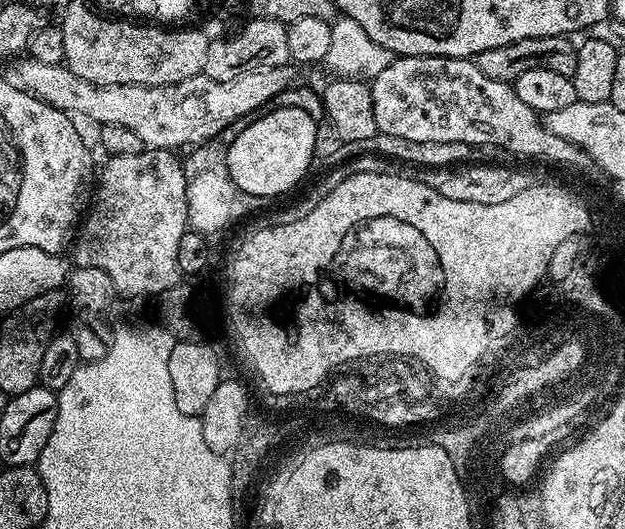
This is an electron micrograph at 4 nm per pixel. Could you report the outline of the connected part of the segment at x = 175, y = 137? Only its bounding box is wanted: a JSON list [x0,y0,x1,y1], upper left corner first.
[34,64,291,151]

